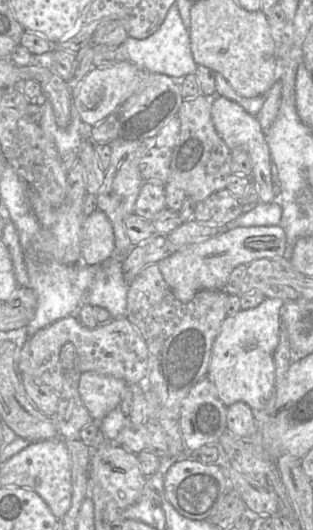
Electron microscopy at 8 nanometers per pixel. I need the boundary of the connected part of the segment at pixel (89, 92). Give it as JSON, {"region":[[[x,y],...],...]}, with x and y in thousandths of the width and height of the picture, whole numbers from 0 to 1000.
{"region":[[[409,113],[351,126],[297,126],[230,172],[230,192],[259,228],[297,240],[342,223],[431,174],[454,134]]]}

